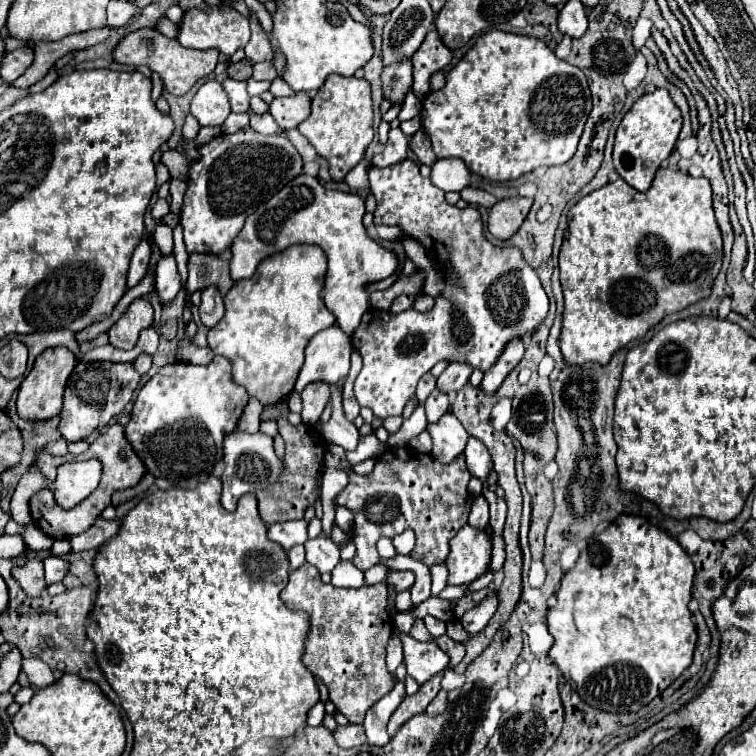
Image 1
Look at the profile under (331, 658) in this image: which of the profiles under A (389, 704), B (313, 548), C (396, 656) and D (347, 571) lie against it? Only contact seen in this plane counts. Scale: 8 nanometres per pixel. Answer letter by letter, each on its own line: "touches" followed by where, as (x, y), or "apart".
A: touches (377, 701)
B: touches (314, 567)
C: touches (385, 656)
D: touches (346, 587)

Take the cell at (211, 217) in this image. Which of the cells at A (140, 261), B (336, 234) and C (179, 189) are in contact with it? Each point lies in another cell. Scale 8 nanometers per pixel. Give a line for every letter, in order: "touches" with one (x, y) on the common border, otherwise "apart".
A: apart
B: touches (259, 205)
C: touches (183, 197)

